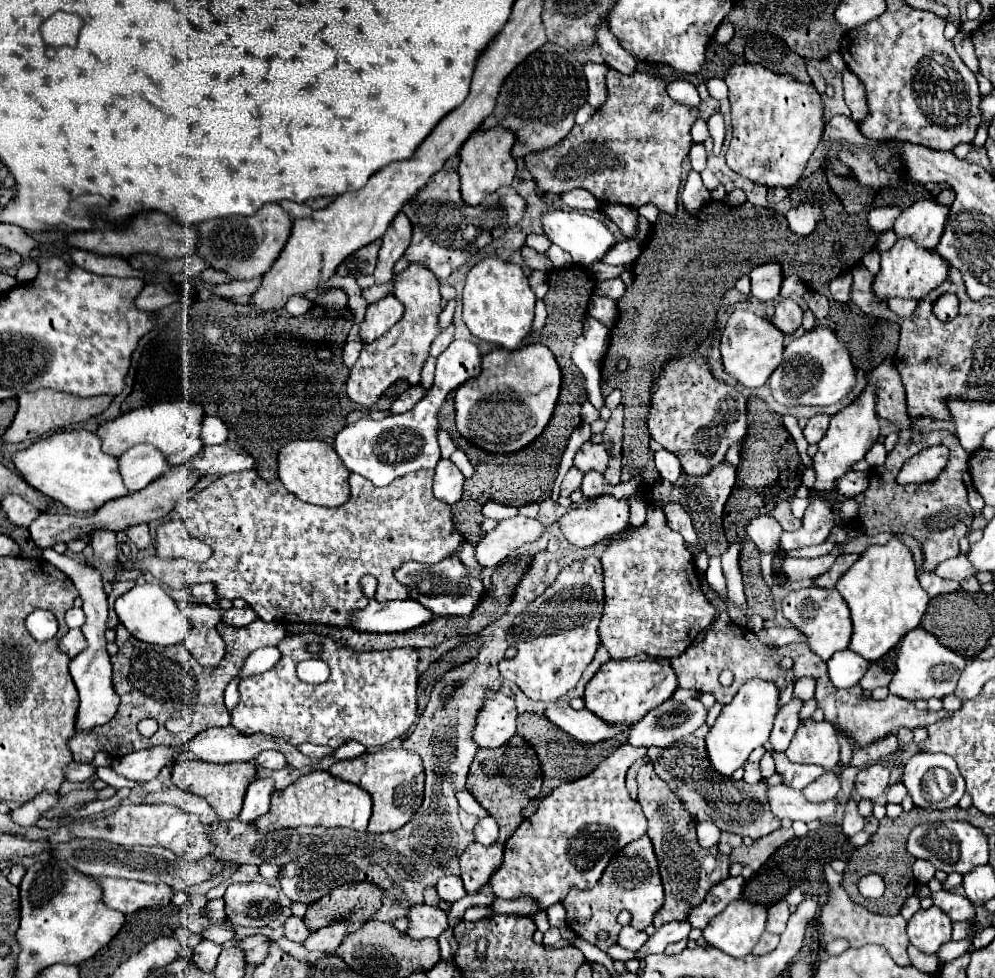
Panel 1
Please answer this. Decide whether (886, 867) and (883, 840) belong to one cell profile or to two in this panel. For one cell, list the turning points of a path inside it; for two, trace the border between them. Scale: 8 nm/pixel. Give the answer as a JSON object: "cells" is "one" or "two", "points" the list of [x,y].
{"cells":"one","points":[[884,854]]}

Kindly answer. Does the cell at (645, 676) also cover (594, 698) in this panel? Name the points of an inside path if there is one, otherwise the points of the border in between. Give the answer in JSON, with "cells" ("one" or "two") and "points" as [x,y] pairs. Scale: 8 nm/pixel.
{"cells":"one","points":[[640,681],[598,686]]}

